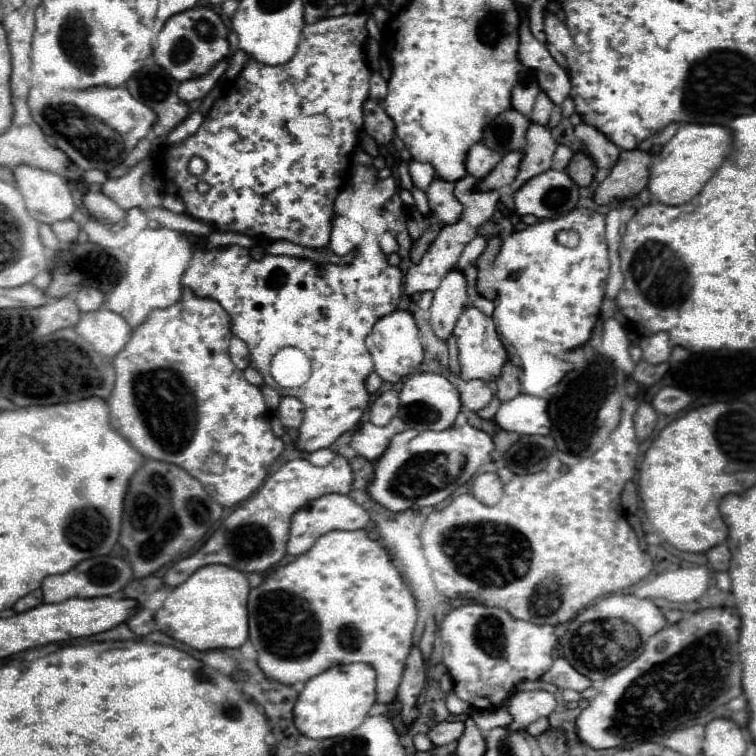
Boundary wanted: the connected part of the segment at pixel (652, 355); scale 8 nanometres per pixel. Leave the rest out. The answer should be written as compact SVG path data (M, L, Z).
M656 333L656 335L644 337L640 341L640 349L642 349L644 361L648 361L652 365L668 361L670 353L672 353L672 345L670 345L670 339L668 339L668 333Z

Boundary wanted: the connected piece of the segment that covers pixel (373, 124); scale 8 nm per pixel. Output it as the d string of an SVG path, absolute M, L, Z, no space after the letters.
M374 99L364 101L364 131L380 145L386 145L394 137L394 121L386 115L382 103Z

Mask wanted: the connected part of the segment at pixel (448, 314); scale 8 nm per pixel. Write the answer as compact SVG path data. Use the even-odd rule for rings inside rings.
M450 269L442 279L440 287L434 291L430 307L430 327L440 339L448 339L452 329L468 303L466 275L460 269Z

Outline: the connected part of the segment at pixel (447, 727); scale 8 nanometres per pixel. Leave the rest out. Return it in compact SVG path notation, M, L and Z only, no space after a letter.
M444 721L444 723L436 723L430 731L428 731L428 737L430 741L440 747L440 745L446 745L446 743L452 743L460 737L460 733L464 731L464 723L456 721L456 723L450 723L450 721Z

